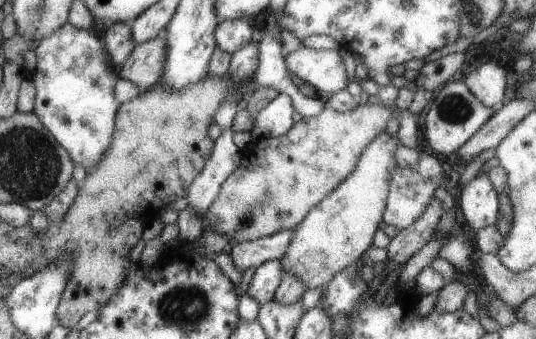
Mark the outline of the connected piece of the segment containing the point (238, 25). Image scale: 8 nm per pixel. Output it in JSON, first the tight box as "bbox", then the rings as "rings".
{"bbox":[214,19,258,56],"rings":[[[226,19],[221,24],[217,24],[214,40],[218,48],[234,56],[246,44],[252,42],[258,30],[256,24],[248,24],[246,19]]]}

